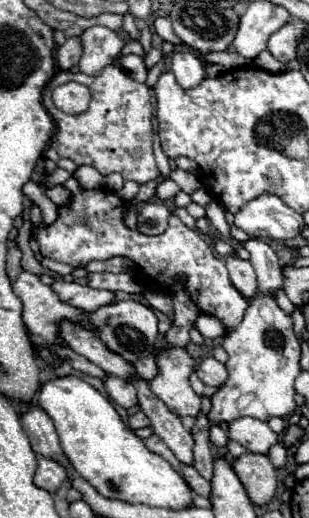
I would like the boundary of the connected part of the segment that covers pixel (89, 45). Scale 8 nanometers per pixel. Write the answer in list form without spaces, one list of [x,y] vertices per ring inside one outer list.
[[[105,26],[87,28],[79,36],[79,40],[83,46],[79,70],[87,76],[97,76],[105,66],[109,66],[125,44],[125,40],[117,32],[105,28]]]

